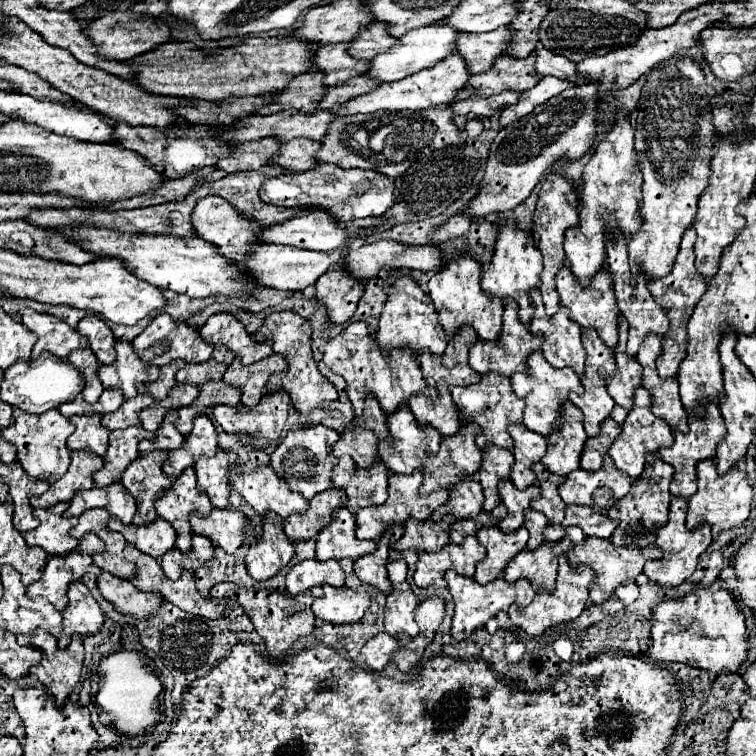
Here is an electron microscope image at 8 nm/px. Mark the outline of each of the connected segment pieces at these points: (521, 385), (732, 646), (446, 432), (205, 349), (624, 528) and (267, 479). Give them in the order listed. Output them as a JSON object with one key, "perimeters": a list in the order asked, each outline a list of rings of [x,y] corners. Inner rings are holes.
{"perimeters":[[[[532,352],[528,358],[526,358],[526,368],[528,372],[516,372],[512,374],[512,388],[514,392],[526,402],[526,408],[524,408],[524,418],[522,418],[522,424],[532,430],[532,432],[538,432],[538,434],[552,434],[554,430],[554,422],[560,414],[560,406],[562,406],[562,400],[568,398],[570,392],[576,392],[576,394],[582,394],[584,388],[580,384],[580,378],[578,374],[574,374],[572,370],[558,370],[554,366],[550,366],[544,356],[538,352]]],[[[716,578],[710,586],[696,586],[686,596],[678,600],[664,600],[652,608],[652,646],[648,648],[646,656],[650,660],[660,662],[684,662],[694,668],[702,668],[714,674],[720,672],[736,672],[742,662],[748,658],[748,632],[744,624],[744,612],[738,608],[734,596],[728,592],[724,580]]],[[[464,324],[450,340],[448,340],[448,346],[444,350],[444,354],[440,358],[436,358],[434,354],[430,352],[424,352],[422,356],[418,356],[420,364],[422,364],[422,372],[424,372],[424,380],[426,380],[426,390],[418,392],[412,400],[408,400],[408,406],[412,410],[412,414],[418,418],[418,422],[424,422],[424,424],[430,424],[434,426],[444,438],[446,436],[452,436],[460,430],[460,418],[458,418],[458,408],[454,406],[452,402],[452,396],[450,396],[450,390],[448,386],[450,384],[458,384],[458,386],[468,386],[468,384],[476,384],[480,382],[480,374],[476,370],[470,368],[468,364],[468,350],[470,346],[476,342],[478,334],[474,332],[474,328],[470,324]]],[[[166,312],[156,314],[154,320],[146,326],[146,330],[134,338],[134,348],[144,362],[152,362],[158,368],[166,366],[168,362],[178,360],[178,358],[184,362],[204,362],[212,356],[212,350],[214,350],[214,346],[210,342],[202,340],[198,328],[192,328],[180,320],[172,320],[172,316]]],[[[650,454],[646,458],[646,466],[640,478],[636,478],[630,486],[630,492],[620,498],[610,510],[608,516],[618,520],[618,528],[614,530],[610,542],[616,546],[636,546],[636,548],[644,548],[648,544],[652,544],[654,538],[654,530],[658,526],[664,526],[664,522],[668,520],[668,506],[670,506],[670,478],[672,478],[674,470],[670,464],[662,462],[656,454]]],[[[262,466],[242,476],[234,488],[240,492],[244,502],[248,502],[260,516],[268,510],[286,518],[296,510],[306,510],[308,500],[300,492],[292,492],[284,478],[276,474],[274,468]]]]}

